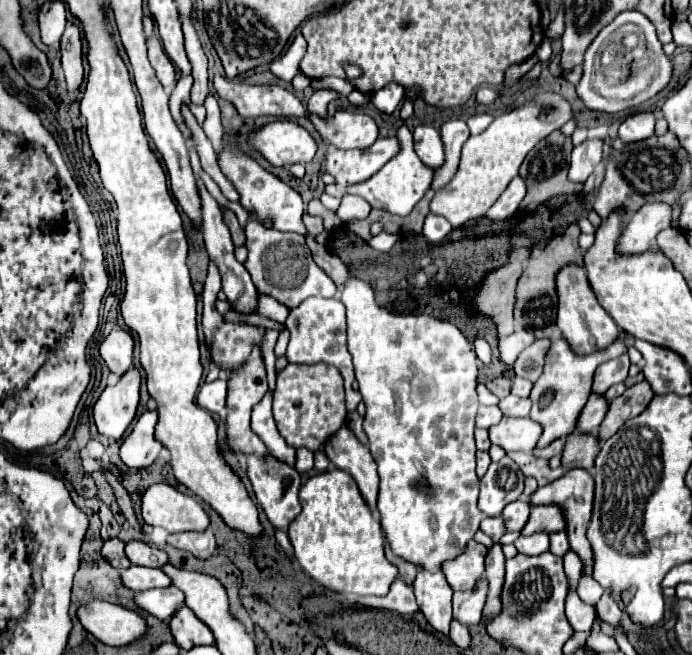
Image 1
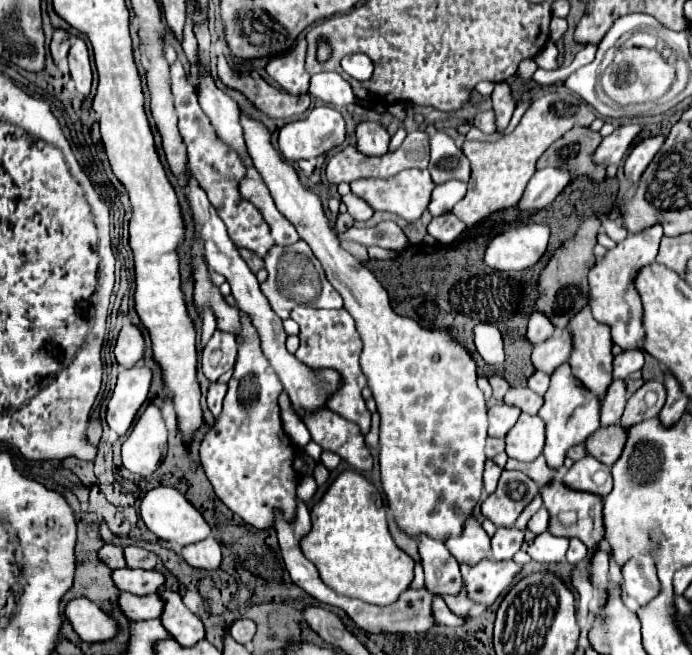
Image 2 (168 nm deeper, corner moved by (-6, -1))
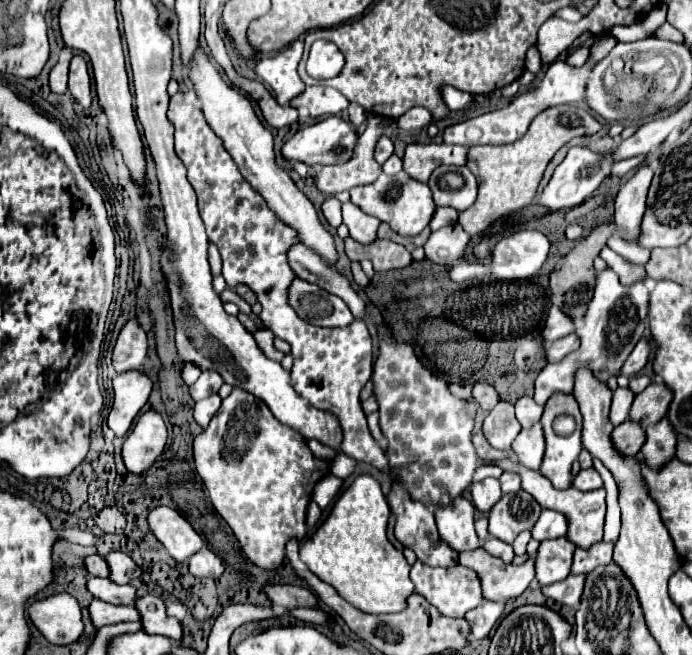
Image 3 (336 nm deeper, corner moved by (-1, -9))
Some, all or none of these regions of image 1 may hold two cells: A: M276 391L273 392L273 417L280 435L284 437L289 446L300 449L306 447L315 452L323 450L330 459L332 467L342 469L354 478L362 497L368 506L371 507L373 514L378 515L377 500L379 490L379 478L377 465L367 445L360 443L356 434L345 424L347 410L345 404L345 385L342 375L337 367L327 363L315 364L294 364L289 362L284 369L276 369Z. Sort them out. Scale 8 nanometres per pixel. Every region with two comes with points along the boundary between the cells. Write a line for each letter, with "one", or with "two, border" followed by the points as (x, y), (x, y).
A: two, border (345, 425), (322, 445), (323, 449)

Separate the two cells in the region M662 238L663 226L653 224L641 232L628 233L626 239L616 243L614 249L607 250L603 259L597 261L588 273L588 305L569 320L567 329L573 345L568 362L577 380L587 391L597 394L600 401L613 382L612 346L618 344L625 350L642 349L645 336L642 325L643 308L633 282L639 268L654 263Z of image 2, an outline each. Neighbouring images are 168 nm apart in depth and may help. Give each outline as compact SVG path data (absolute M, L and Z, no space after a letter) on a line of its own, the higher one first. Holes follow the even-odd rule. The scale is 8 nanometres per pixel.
M661 224L649 225L649 228L644 228L641 232L628 233L626 239L616 243L614 249L607 250L603 259L597 261L588 273L588 305L592 316L610 326L614 344L625 350L642 349L645 336L642 325L643 308L633 282L639 268L654 263L662 238Z
M589 305L581 308L581 311L576 312L573 318L570 318L568 327L572 338L572 352L569 357L569 364L572 367L572 372L577 380L581 382L587 391L597 394L600 401L607 392L608 386L613 382L611 369L613 369L612 361L612 340L611 328L608 324L603 324L594 319Z

